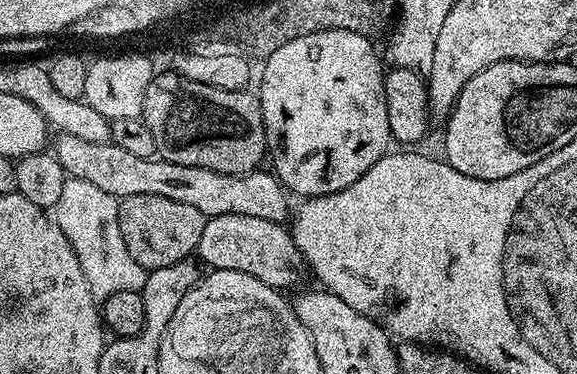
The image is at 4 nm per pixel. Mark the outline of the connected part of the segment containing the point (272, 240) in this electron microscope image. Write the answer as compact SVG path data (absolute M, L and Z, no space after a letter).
M248 214L209 217L196 256L203 265L207 264L207 269L240 270L240 274L252 274L252 278L260 278L260 282L279 290L297 289L302 275L308 272L300 250L281 223L268 222L268 218L248 218Z

